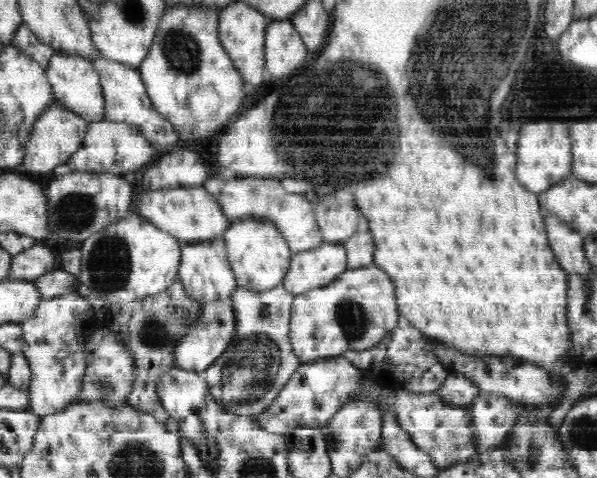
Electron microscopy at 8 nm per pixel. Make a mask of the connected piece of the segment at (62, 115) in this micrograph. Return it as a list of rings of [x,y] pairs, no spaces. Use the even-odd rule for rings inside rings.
[[[58,103],[48,106],[34,123],[32,132],[25,145],[25,155],[22,165],[26,171],[48,173],[65,161],[82,145],[88,131],[88,122],[76,112],[66,109]]]

